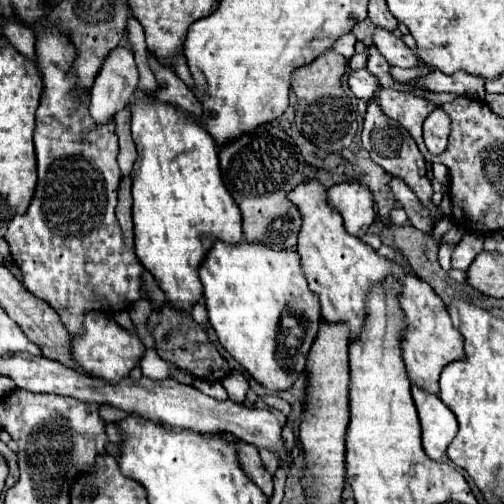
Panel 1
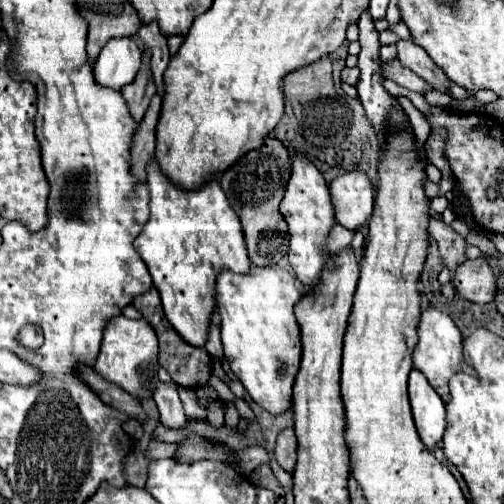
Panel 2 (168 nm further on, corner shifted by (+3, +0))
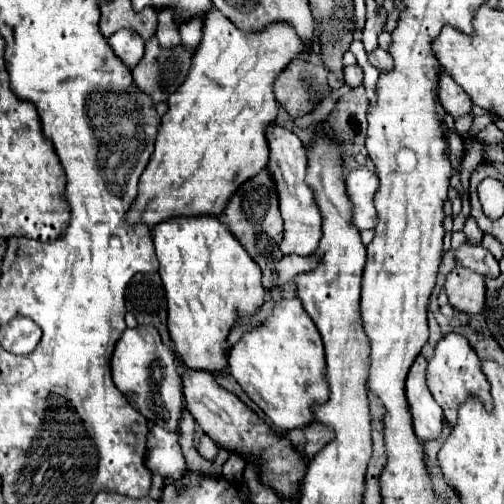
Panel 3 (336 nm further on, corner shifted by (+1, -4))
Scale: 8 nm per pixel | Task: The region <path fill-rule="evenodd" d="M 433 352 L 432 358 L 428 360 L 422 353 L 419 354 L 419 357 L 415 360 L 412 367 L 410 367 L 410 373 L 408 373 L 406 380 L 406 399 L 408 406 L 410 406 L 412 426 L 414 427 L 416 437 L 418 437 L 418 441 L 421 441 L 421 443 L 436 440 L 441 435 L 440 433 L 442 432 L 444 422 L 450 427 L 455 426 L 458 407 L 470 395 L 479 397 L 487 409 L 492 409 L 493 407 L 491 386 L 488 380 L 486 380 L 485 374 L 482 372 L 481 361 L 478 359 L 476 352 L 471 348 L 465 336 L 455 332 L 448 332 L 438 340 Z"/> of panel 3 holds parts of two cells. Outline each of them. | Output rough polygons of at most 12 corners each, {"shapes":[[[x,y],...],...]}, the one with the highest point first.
{"shapes":[[[448,332],[427,360],[427,385],[455,426],[470,395],[492,409],[491,386],[465,336]],[[427,358],[406,380],[412,426],[421,443],[442,432],[444,412],[427,385]]]}

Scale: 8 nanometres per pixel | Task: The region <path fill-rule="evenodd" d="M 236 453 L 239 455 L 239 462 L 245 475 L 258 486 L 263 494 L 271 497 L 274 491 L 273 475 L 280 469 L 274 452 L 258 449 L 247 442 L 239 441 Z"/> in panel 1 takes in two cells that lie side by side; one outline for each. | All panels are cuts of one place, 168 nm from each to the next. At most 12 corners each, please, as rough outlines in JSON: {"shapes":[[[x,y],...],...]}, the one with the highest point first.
{"shapes":[[[237,443],[236,453],[245,475],[271,497],[273,475],[263,467],[260,449]],[[260,449],[265,470],[275,475],[280,466],[274,452]]]}

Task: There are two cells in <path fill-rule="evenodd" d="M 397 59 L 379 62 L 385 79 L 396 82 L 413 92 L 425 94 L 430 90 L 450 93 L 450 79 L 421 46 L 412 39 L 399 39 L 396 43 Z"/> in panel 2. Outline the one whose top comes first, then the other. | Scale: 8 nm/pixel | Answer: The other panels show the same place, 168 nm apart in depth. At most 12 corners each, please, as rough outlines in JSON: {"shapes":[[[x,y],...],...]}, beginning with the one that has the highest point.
{"shapes":[[[399,39],[400,63],[431,90],[451,94],[451,81],[414,40]],[[398,59],[379,62],[385,79],[425,94],[431,86]]]}

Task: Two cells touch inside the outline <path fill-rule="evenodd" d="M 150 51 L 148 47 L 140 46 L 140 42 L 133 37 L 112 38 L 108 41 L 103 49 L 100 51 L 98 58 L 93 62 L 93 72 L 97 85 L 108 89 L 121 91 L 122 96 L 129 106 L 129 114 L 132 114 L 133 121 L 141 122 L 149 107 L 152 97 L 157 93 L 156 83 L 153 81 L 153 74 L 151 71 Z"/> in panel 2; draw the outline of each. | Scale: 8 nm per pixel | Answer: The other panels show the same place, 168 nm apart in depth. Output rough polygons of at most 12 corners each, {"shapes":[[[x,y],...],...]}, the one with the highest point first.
{"shapes":[[[112,38],[93,62],[97,85],[122,91],[142,46]],[[142,47],[141,67],[121,94],[133,121],[141,122],[157,93],[150,51]]]}

